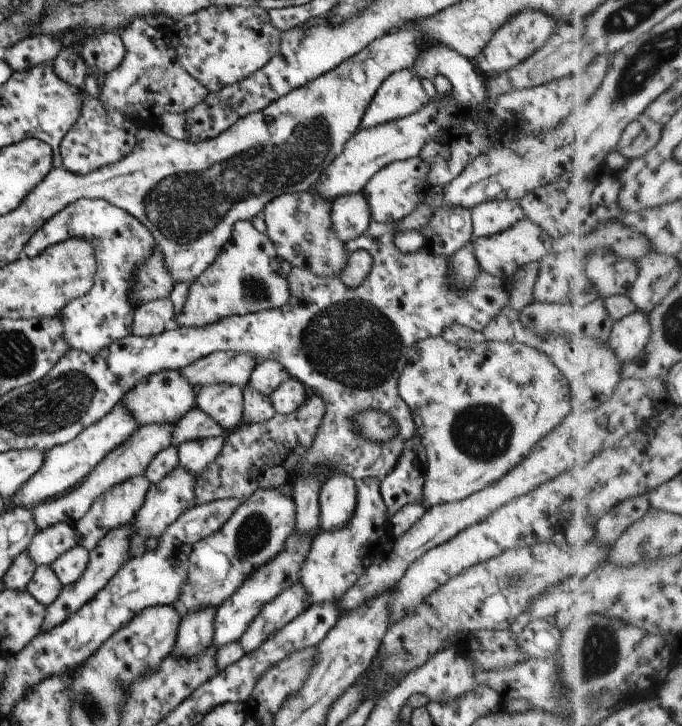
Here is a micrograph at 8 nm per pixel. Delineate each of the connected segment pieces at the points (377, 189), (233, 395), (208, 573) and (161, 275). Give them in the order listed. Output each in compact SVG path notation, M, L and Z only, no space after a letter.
M418 156L391 162L374 174L361 190L368 202L372 220L380 222L380 224L392 224L392 222L406 218L408 214L414 212L414 208L426 198L431 189L428 172L430 172L428 160L426 158L422 160Z
M206 384L196 390L197 407L223 430L236 430L243 422L243 388L234 384Z
M258 489L254 494L250 495L242 504L232 513L230 520L226 522L218 533L208 536L198 542L190 554L188 560L188 578L186 584L182 586L182 594L178 598L178 602L173 602L172 606L176 608L176 612L183 619L186 614L208 608L208 606L219 607L222 602L230 598L246 578L250 578L250 574L262 566L268 560L277 557L286 544L286 540L290 538L290 534L295 531L296 526L296 506L292 496L282 494L282 490L278 489Z
M157 245L152 248L152 254L148 256L148 260L138 264L134 278L136 278L136 284L128 300L136 308L159 298L169 298L175 285L164 266L164 258Z

